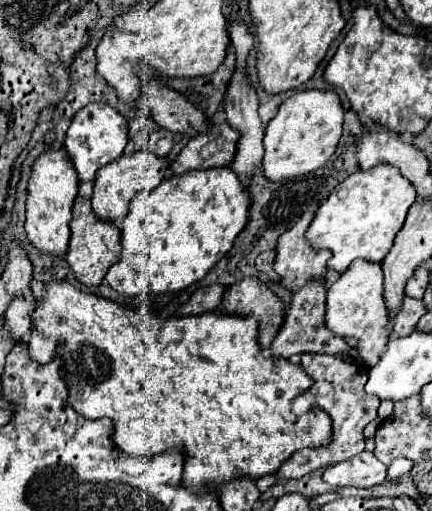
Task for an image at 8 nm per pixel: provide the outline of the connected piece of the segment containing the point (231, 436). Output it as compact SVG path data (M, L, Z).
M49 282L45 286L45 296L43 302L37 304L37 310L33 312L33 336L31 336L31 358L45 364L53 354L55 354L55 346L59 340L63 340L65 350L63 350L63 370L65 370L65 378L67 384L71 388L71 404L73 408L83 414L85 418L111 418L113 420L113 432L111 432L111 440L115 444L115 448L119 448L121 452L125 452L127 456L133 458L149 458L149 456L157 456L159 452L171 450L171 448L179 448L183 450L185 456L185 474L183 474L183 486L189 492L197 492L197 494L205 494L211 490L217 490L223 484L229 484L237 478L251 478L251 480L259 480L263 476L269 474L277 474L277 470L281 468L281 464L285 464L297 450L301 448L315 448L315 446L327 446L331 442L331 418L323 412L323 410L311 410L309 416L293 416L291 412L291 400L295 396L299 396L301 392L305 392L313 380L303 372L301 366L291 364L285 358L265 358L261 354L261 348L257 344L257 320L253 318L239 318L239 316L225 316L225 314L201 314L197 316L176 317L171 315L169 318L164 315L158 315L149 309L146 305L142 305L140 309L135 308L134 311L121 308L111 300L105 300L101 296L89 294L89 292L81 292L75 286L67 284L67 282Z

